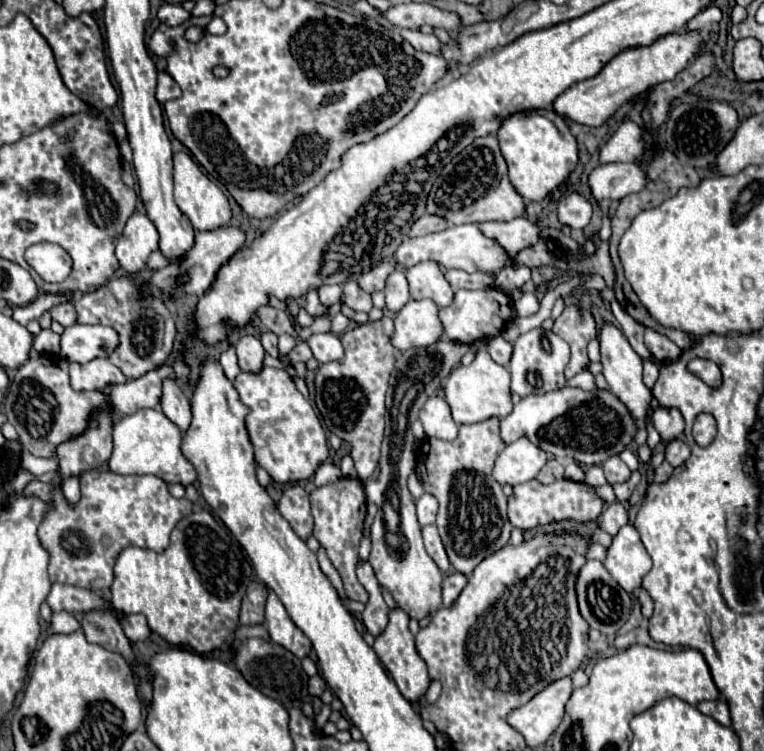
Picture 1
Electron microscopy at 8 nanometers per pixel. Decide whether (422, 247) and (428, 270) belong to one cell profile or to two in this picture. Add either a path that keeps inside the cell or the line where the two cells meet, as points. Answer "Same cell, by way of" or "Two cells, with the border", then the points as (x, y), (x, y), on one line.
Two cells, with the border (404, 269), (410, 269), (411, 267), (414, 267), (415, 265), (422, 263), (423, 261), (431, 260), (436, 261), (440, 265), (440, 268), (444, 270)

